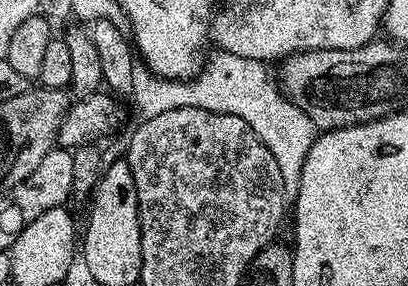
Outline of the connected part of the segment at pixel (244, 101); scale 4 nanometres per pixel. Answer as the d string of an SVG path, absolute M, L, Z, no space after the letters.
M216 50L215 56L206 60L205 66L194 79L179 79L179 103L189 103L197 109L209 109L213 113L229 113L241 117L253 133L273 153L277 169L281 169L284 200L293 201L299 192L305 157L313 145L317 128L313 121L295 102L283 94L276 76L266 62L237 57L228 51Z

